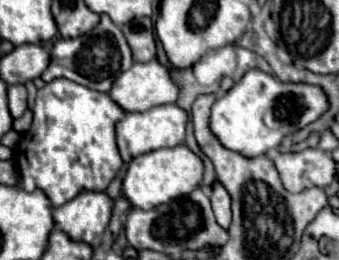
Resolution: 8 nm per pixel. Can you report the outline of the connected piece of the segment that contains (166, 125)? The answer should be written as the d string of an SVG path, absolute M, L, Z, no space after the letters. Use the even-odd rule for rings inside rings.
M164 104L164 106L154 106L146 112L128 112L118 124L116 124L116 140L118 140L118 150L120 156L124 160L124 164L116 178L110 183L107 188L107 194L116 200L121 196L122 180L128 168L130 158L158 150L158 148L172 148L184 142L184 132L186 132L186 112L176 106L176 104Z

